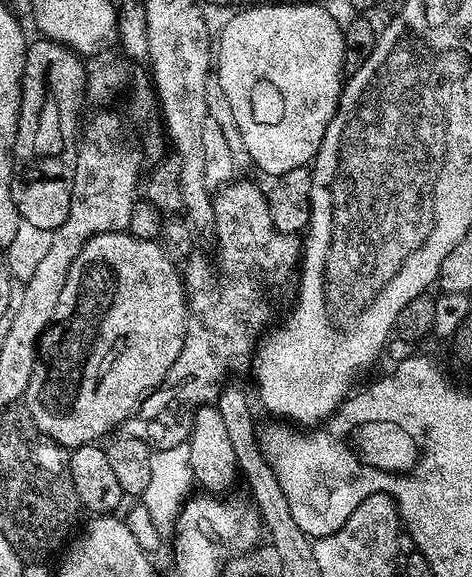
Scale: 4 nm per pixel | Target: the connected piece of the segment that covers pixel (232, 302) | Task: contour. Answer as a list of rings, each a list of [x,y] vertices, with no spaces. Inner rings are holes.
[[[236,181],[218,187],[214,195],[212,234],[218,242],[218,280],[214,280],[213,269],[202,259],[194,259],[184,267],[188,312],[184,349],[180,349],[180,357],[176,357],[172,369],[158,386],[158,390],[153,391],[142,402],[141,409],[128,417],[120,428],[122,435],[144,441],[154,451],[172,449],[189,440],[190,428],[194,426],[194,414],[200,407],[213,404],[227,382],[226,374],[253,356],[264,332],[275,322],[273,319],[277,317],[278,310],[287,306],[286,298],[289,295],[291,298],[296,287],[302,244],[298,235],[285,235],[274,228],[270,216],[270,201],[265,190],[261,191],[252,183]]]

